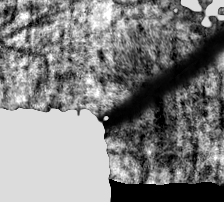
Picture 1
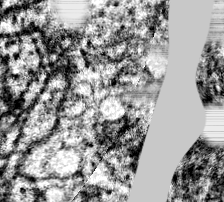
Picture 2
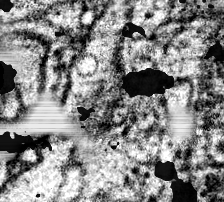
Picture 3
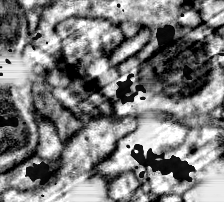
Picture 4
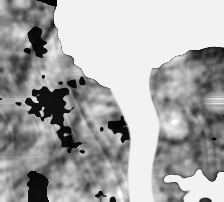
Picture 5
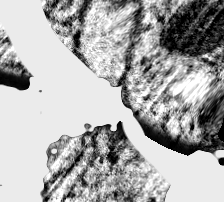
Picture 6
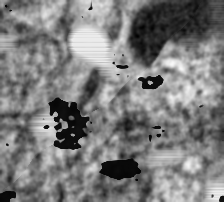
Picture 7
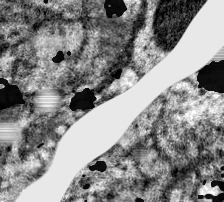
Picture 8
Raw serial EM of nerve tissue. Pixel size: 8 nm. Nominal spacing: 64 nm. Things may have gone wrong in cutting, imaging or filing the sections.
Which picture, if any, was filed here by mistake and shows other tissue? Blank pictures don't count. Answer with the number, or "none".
4

